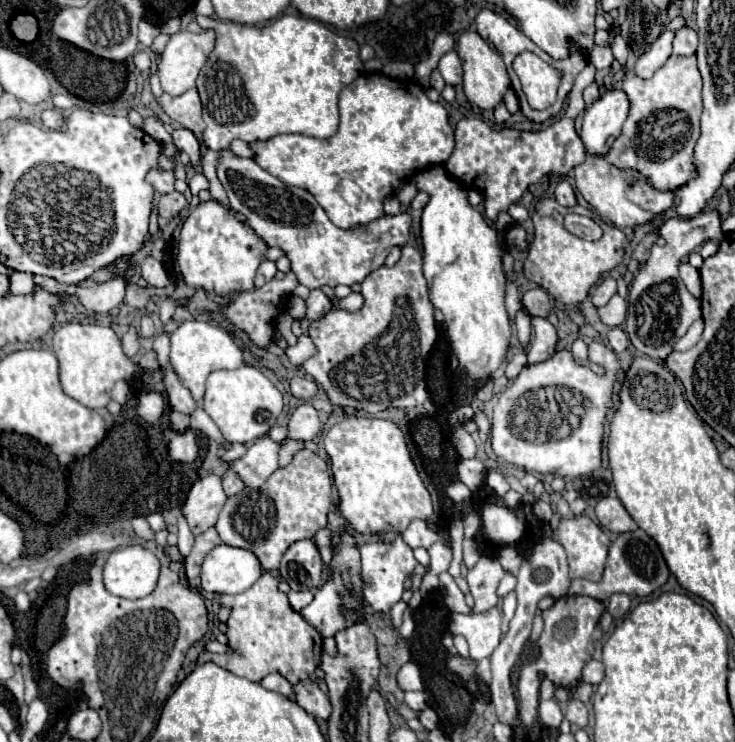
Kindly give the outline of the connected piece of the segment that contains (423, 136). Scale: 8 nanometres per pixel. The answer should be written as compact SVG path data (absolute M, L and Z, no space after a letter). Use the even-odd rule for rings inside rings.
M364 73L364 75L360 75L354 83L350 83L348 87L342 89L342 93L340 93L340 129L338 129L338 133L332 135L330 139L314 139L314 137L306 137L306 135L276 135L276 137L266 139L266 141L252 141L252 143L250 143L252 159L254 159L264 171L268 171L270 175L276 175L280 181L284 181L284 183L288 183L288 185L302 187L302 189L306 189L308 193L312 193L312 195L316 197L316 201L320 203L320 207L328 213L330 221L332 221L336 227L340 227L340 229L356 229L356 227L360 227L360 225L368 225L368 223L374 221L374 219L380 219L380 215L386 215L382 203L384 203L386 197L390 197L390 195L396 193L396 189L402 185L402 179L410 179L410 177L414 177L418 171L424 171L424 169L428 169L428 167L432 167L432 165L442 165L442 163L446 163L448 157L450 157L450 153L454 151L454 131L452 131L452 127L450 127L450 123L448 123L448 113L446 113L446 109L444 109L440 103L430 101L430 99L426 97L426 93L420 89L418 83L400 83L400 81L396 81L396 79L390 79L390 77L384 77L384 75L380 77L380 75L382 75L382 73ZM346 177L350 177L350 179L360 187L360 197L358 197L358 201L344 201L344 197L342 197L342 193L340 193L340 189L338 189L338 185L340 185L340 181L346 179Z

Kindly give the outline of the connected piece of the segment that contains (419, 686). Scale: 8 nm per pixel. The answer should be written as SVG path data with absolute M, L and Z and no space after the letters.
M412 661L400 667L396 679L398 679L398 687L402 691L422 691L424 689L424 683L422 683L422 677L420 677L420 669Z

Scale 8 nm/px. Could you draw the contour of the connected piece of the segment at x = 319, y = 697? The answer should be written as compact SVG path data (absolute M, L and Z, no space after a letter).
M298 683L298 685L294 685L294 691L296 691L296 703L308 715L328 721L332 707L330 707L328 697L320 691L320 687L316 683Z

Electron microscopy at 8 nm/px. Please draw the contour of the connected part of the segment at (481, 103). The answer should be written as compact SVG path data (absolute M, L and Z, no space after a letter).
M466 31L458 39L458 49L456 53L462 59L462 69L464 69L464 93L470 103L478 105L480 109L494 109L504 93L510 87L510 79L506 73L506 65L500 59L500 55L476 33L476 31Z

